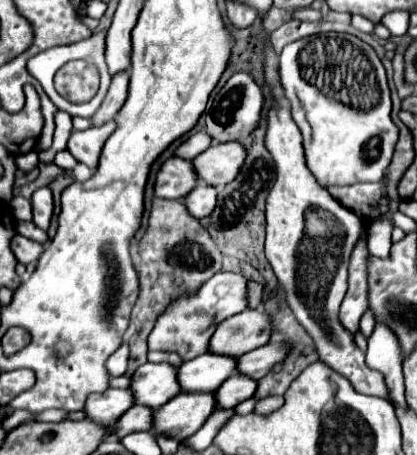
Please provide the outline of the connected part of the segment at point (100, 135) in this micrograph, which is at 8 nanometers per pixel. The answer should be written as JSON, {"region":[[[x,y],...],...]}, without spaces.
{"region":[[[109,121],[101,127],[91,127],[87,131],[73,131],[71,137],[69,137],[69,145],[67,149],[71,151],[71,155],[85,163],[91,171],[97,169],[97,163],[99,163],[99,155],[101,155],[101,149],[105,145],[105,141],[109,139],[109,135],[115,131],[115,121]]]}

